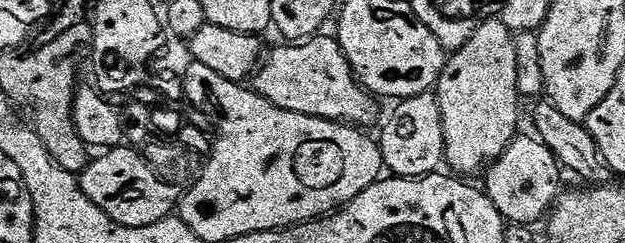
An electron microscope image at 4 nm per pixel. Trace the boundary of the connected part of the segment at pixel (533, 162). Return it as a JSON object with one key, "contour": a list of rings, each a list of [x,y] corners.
{"contour":[[[518,134],[511,145],[507,145],[505,152],[494,163],[489,164],[483,175],[485,194],[510,224],[536,225],[541,218],[542,222],[552,212],[553,204],[563,191],[561,164],[557,162],[551,149],[547,149],[547,145],[543,145],[532,134],[529,135]]]}

